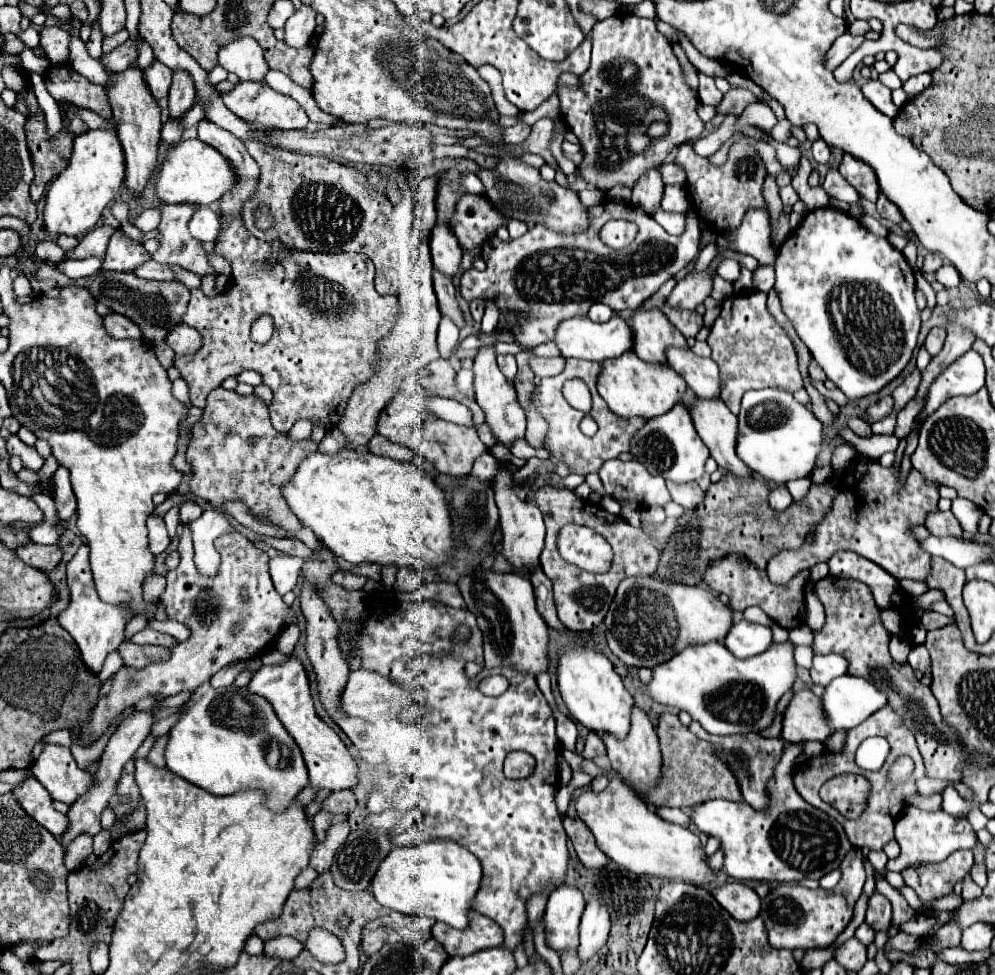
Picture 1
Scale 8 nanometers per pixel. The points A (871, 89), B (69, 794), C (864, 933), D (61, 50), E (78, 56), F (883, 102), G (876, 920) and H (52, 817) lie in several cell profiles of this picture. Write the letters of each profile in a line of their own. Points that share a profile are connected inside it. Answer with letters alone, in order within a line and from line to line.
A F
B
C
D
E
G
H

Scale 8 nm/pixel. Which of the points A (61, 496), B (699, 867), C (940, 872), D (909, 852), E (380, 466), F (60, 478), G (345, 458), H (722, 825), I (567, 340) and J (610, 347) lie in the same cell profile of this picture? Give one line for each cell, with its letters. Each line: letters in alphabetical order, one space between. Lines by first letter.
A F
B
C
D
E G
H
I J

